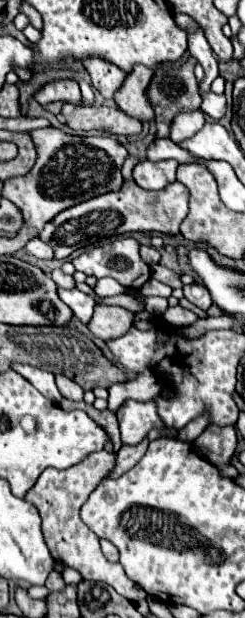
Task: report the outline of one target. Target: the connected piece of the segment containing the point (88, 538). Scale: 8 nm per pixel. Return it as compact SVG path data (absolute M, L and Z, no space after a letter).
M97 451L97 453L91 453L87 459L83 459L81 463L77 463L75 467L69 467L65 471L45 469L35 481L35 485L27 491L25 499L39 509L45 541L55 561L61 561L77 569L87 581L103 581L103 583L113 585L115 591L119 591L123 597L131 601L147 599L147 593L139 589L139 585L135 585L131 579L127 579L119 563L109 563L105 559L99 547L99 539L95 537L95 533L91 533L91 529L81 521L81 515L79 515L81 505L87 501L89 493L99 485L101 479L105 479L105 475L113 469L113 465L115 465L113 453Z

